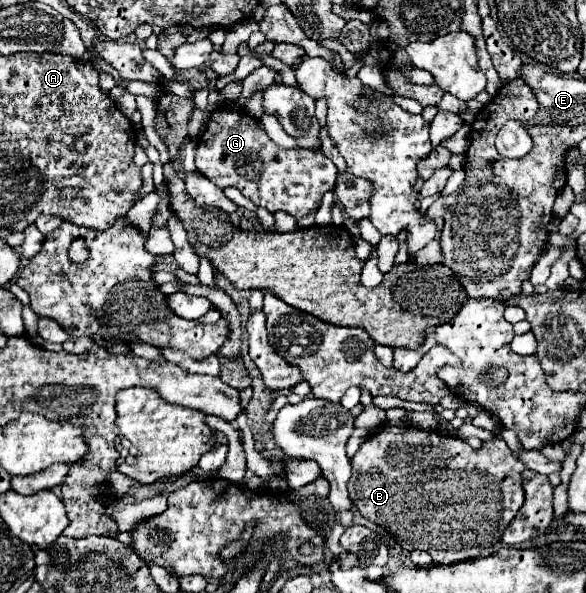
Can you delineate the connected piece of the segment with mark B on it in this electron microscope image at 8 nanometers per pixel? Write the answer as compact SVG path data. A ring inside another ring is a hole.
M411 425L383 427L379 433L369 435L369 439L359 447L351 459L351 467L347 489L357 511L365 519L385 527L401 549L433 549L433 559L441 565L475 559L483 549L497 545L525 501L521 473L527 465L513 457L499 435L491 441L483 441L483 447L473 449L457 437L441 439L435 431L419 431Z

